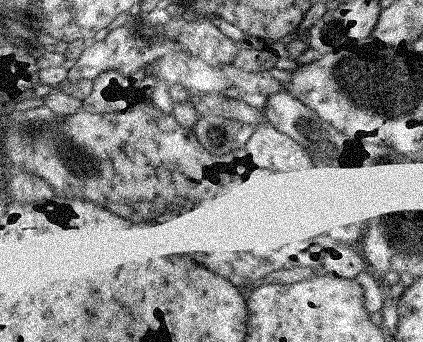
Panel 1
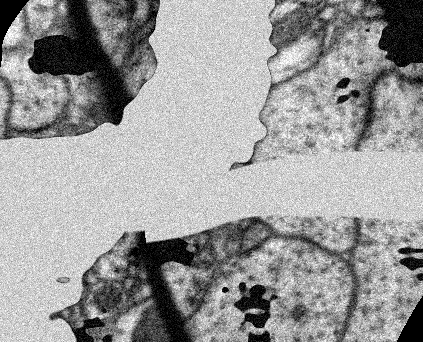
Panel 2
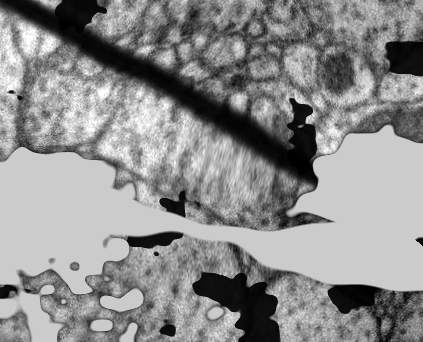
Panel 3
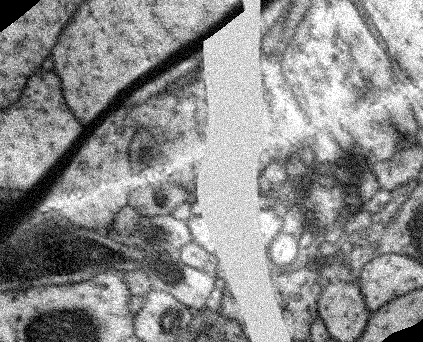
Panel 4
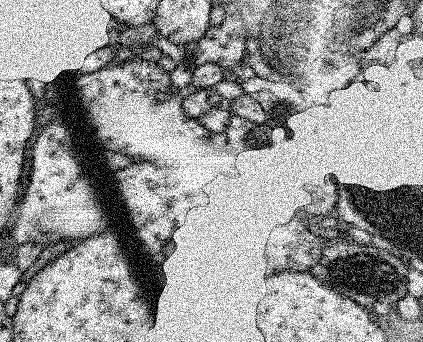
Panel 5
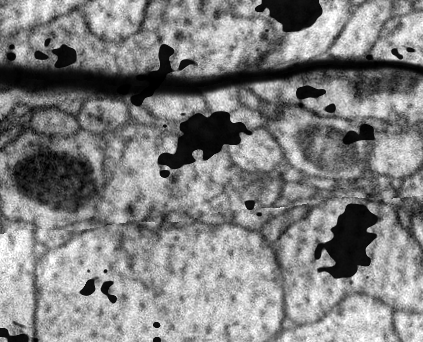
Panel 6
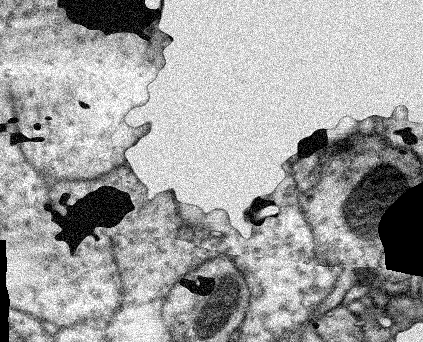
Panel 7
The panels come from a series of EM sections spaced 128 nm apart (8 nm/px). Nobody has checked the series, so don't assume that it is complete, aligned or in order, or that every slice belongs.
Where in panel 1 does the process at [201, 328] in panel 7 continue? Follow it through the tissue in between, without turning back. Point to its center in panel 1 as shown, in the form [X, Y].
[329, 150]

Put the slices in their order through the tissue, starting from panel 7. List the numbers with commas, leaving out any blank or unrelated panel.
7, 2, 6, 1, 3, 4, 5

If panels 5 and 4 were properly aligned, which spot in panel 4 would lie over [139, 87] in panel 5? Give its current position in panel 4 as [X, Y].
[329, 216]

